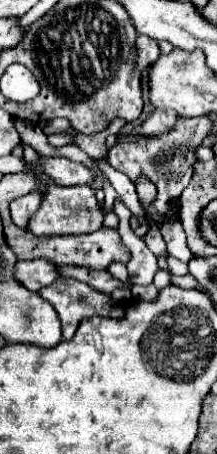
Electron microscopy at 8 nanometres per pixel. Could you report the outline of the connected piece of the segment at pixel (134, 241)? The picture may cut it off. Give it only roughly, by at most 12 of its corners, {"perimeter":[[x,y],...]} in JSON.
{"perimeter":[[116,196],[118,232],[132,252],[130,284],[148,286],[158,270],[156,256],[130,230],[130,210]]}

